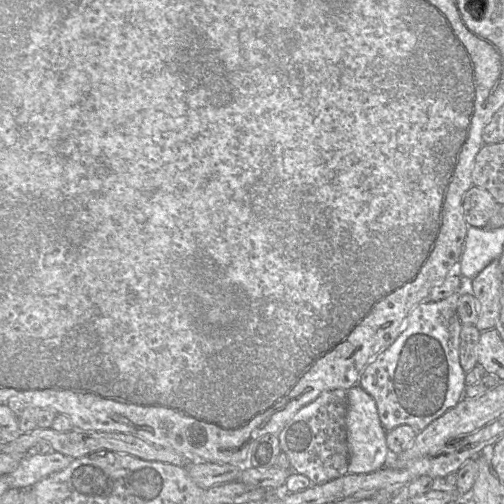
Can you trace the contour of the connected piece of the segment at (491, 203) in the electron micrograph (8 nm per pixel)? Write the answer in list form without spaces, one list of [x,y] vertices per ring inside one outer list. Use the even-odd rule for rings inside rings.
[[[472,186],[463,198],[463,213],[468,226],[487,227],[499,205],[485,189]]]

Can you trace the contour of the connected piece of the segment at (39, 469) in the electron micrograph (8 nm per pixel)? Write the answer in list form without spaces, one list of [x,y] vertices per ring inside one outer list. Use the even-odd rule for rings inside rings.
[[[59,452],[48,454],[29,453],[18,467],[5,476],[9,488],[30,489],[50,474],[65,469],[73,459]]]

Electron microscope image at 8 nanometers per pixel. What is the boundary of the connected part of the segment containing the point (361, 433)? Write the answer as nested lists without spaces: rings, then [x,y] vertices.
[[[359,384],[347,391],[346,427],[349,447],[349,473],[372,473],[388,463],[391,453],[386,443],[387,431],[381,424],[376,401]]]

